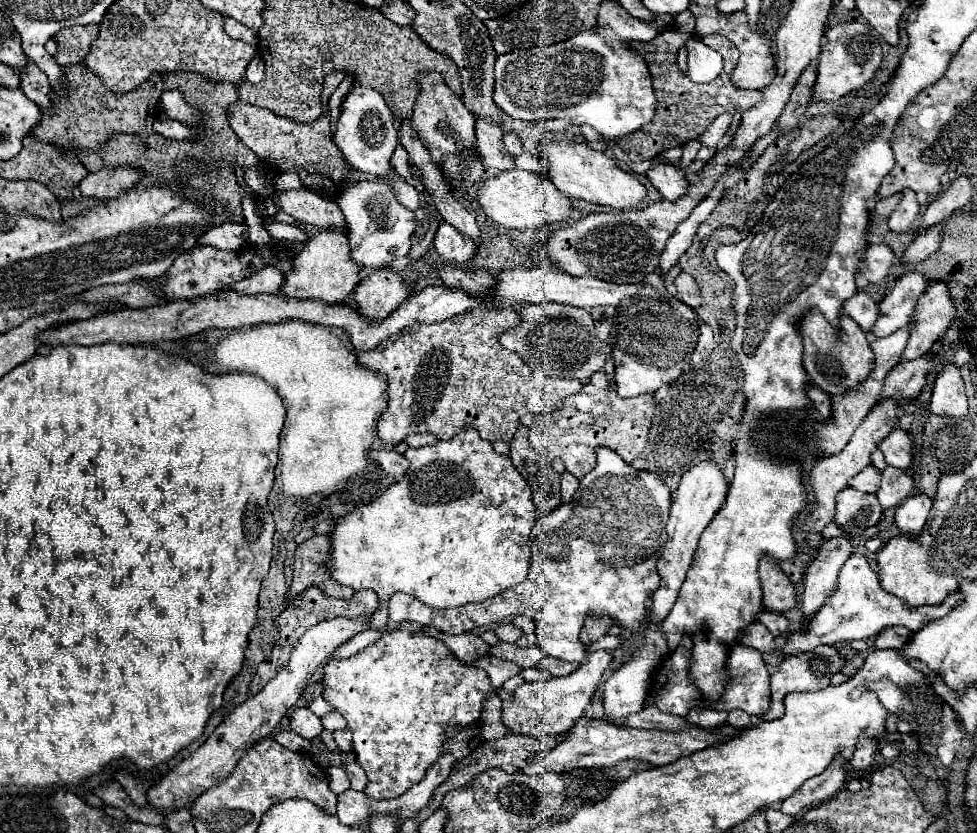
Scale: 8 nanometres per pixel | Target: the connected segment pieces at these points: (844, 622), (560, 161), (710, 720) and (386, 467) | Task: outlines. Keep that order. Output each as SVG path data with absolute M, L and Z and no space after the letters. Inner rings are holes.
M853 553L841 573L839 573L839 587L837 591L825 601L821 611L809 621L809 631L801 633L799 623L791 623L791 637L787 639L785 653L797 655L803 651L809 651L817 645L835 645L839 641L855 641L855 639L867 639L877 635L883 627L889 625L903 625L911 631L917 631L923 621L931 621L935 617L943 617L949 609L953 609L959 603L959 593L951 593L939 607L919 607L919 609L907 609L903 601L893 597L891 593L883 591L879 585L879 579L875 571L869 567L869 561L861 553Z
M553 141L553 143L547 143L543 151L549 167L543 169L541 175L547 175L547 179L553 181L555 187L563 191L567 197L583 199L583 201L605 205L619 211L643 207L647 197L645 185L641 185L627 171L619 169L619 165L603 151L597 151L585 143L573 143L573 141L557 141L557 143Z
M691 709L685 719L699 727L705 727L705 729L717 729L717 727L725 725L727 713L717 711L717 709Z
M393 449L371 451L369 457L375 459L375 461L379 463L379 467L381 467L387 475L391 475L391 477L395 477L395 479L401 479L401 477L405 475L405 471L409 469L409 461L407 461L403 455L399 455L397 451L393 451Z

